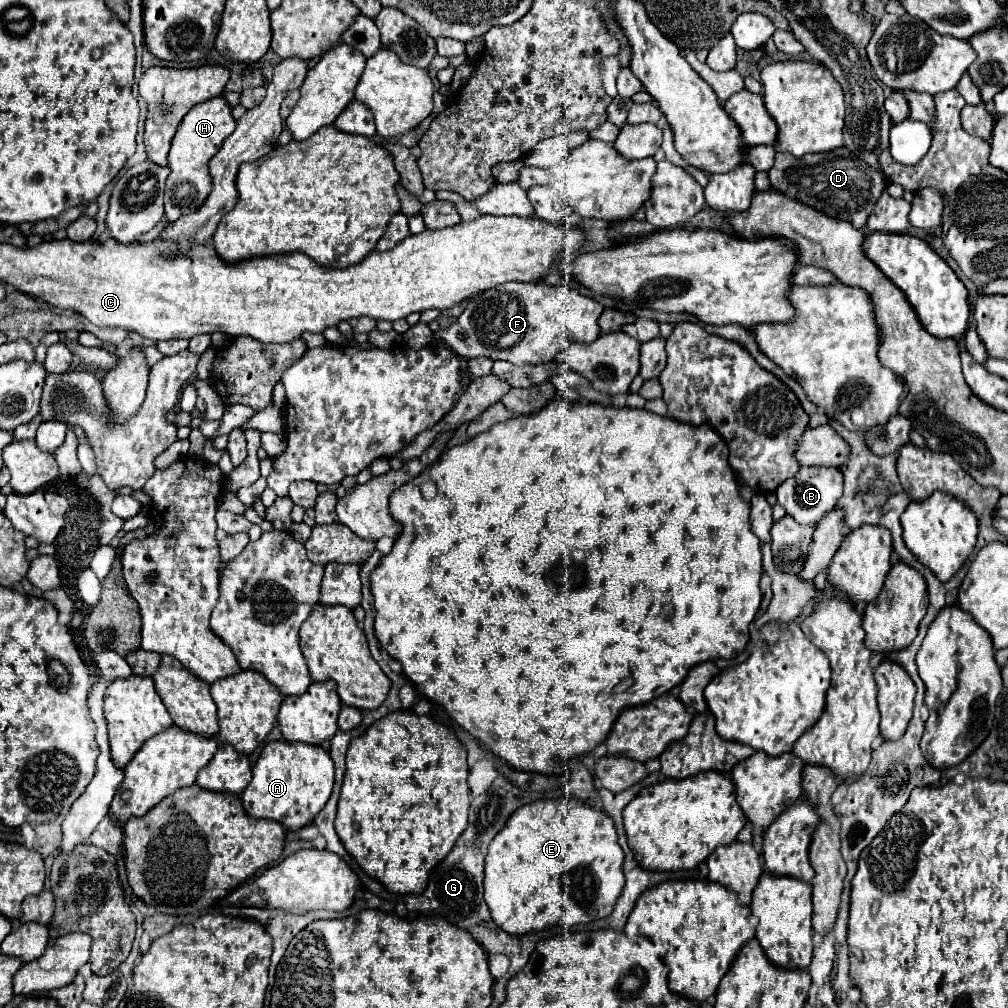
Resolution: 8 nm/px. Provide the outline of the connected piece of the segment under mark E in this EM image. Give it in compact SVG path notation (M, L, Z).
M579 798L537 800L517 808L505 828L493 838L485 858L485 902L491 918L507 934L527 934L553 924L587 924L605 918L623 892L623 850L617 844L615 822L607 812Z

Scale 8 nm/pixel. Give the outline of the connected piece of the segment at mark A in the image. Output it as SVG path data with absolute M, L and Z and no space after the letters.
M285 740L265 744L253 766L253 780L241 794L243 808L253 818L277 820L289 830L299 830L313 822L333 790L331 756L315 744L291 744Z

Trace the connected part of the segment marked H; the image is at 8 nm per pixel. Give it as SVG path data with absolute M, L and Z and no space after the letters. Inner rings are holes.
M223 96L211 98L203 104L197 104L187 112L175 140L169 150L169 168L171 174L165 184L165 216L173 222L179 216L195 212L211 192L211 176L209 176L209 160L219 152L223 140L235 130L235 120L231 114L231 106Z

